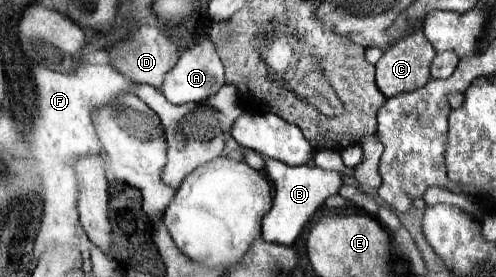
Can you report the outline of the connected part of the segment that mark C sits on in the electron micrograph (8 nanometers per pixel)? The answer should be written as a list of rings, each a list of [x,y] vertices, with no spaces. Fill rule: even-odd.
[[[419,26],[415,34],[401,38],[397,44],[393,44],[383,52],[381,60],[377,62],[377,88],[385,98],[393,98],[399,92],[411,92],[421,88],[429,80],[429,66],[433,56],[435,48],[431,46],[431,42],[427,42]]]

